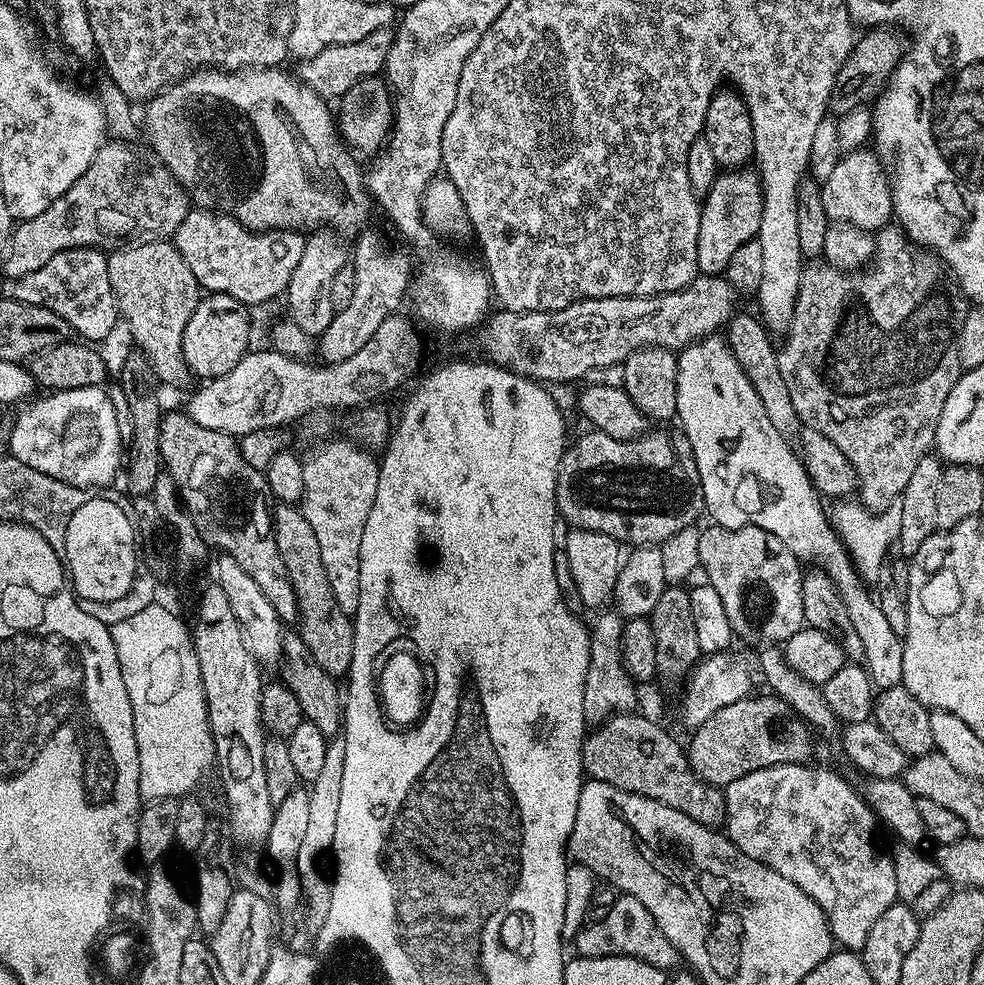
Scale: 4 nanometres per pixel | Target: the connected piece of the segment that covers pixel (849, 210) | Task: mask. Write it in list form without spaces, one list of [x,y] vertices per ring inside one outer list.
[[[867,147],[856,148],[841,155],[838,166],[834,166],[834,171],[830,173],[830,178],[820,184],[822,206],[829,221],[852,224],[864,232],[875,233],[893,219],[892,185],[889,173],[884,173],[883,162],[885,163],[875,151]]]

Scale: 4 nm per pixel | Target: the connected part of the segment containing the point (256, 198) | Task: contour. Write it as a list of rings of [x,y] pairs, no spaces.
[[[280,66],[243,70],[221,70],[207,67],[189,72],[183,80],[169,84],[157,96],[147,101],[145,108],[148,109],[144,112],[144,124],[148,127],[148,140],[152,143],[157,158],[172,171],[169,172],[171,179],[181,184],[199,207],[227,212],[239,224],[246,226],[252,232],[268,232],[271,228],[316,230],[321,226],[331,226],[337,233],[345,232],[349,238],[355,237],[365,227],[364,219],[368,216],[368,208],[370,209],[365,173],[356,165],[357,157],[351,151],[346,150],[339,135],[334,131],[334,112],[333,109],[332,112],[328,109],[329,101],[310,86],[306,86],[303,80],[297,78],[293,73],[292,77],[290,73],[283,72],[284,70]]]

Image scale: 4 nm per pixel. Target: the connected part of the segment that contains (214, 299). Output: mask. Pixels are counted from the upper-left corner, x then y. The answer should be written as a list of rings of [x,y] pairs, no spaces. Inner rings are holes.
[[[221,292],[205,295],[196,305],[194,314],[190,314],[190,322],[186,322],[186,330],[182,338],[182,352],[188,364],[189,373],[200,375],[200,378],[221,376],[244,357],[249,351],[248,339],[252,336],[252,324],[248,321],[249,305],[238,302],[238,298],[230,298]]]

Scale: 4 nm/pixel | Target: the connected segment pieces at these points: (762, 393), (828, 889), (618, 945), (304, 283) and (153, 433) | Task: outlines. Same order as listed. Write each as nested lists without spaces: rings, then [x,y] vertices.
[[[733,315],[726,324],[726,339],[728,349],[738,358],[744,373],[750,378],[750,386],[762,398],[762,410],[766,410],[766,418],[774,425],[774,430],[782,434],[782,438],[789,442],[795,441],[800,435],[802,425],[798,414],[794,410],[794,402],[790,402],[790,390],[786,390],[786,382],[782,379],[782,370],[778,370],[777,347],[768,338],[769,329],[755,315]]]
[[[812,762],[779,764],[762,770],[754,770],[742,778],[730,782],[723,789],[723,794],[728,839],[734,842],[734,846],[738,846],[738,850],[742,850],[742,854],[750,854],[750,858],[770,866],[770,870],[778,870],[778,874],[782,874],[782,878],[790,878],[790,882],[794,882],[794,886],[798,886],[803,892],[810,894],[810,898],[814,898],[814,902],[818,902],[818,906],[826,914],[828,925],[832,931],[832,939],[837,945],[852,946],[855,940],[856,943],[862,942],[870,934],[870,926],[874,926],[874,922],[878,922],[878,918],[882,914],[886,914],[889,906],[897,903],[895,882],[892,879],[891,859],[884,857],[883,860],[876,853],[876,844],[872,841],[872,835],[876,832],[876,826],[878,827],[878,820],[872,815],[872,810],[864,800],[863,795],[857,789],[855,792],[838,773],[831,772],[828,768],[815,768]]]
[[[620,894],[615,898],[617,900],[605,910],[601,920],[585,923],[581,928],[574,938],[575,951],[581,956],[629,956],[659,968],[675,969],[681,963],[680,954],[666,934],[658,930],[650,910],[646,910],[646,906],[633,896]]]
[[[328,230],[313,231],[305,239],[302,258],[298,261],[294,274],[290,274],[288,283],[287,315],[305,334],[313,338],[319,338],[323,334],[326,326],[330,326],[332,317],[337,313],[336,307],[330,302],[330,285],[334,283],[334,274],[338,274],[338,270],[346,267],[346,248],[344,252],[343,246],[335,238],[337,239]]]
[[[132,350],[124,364],[120,374],[119,383],[126,394],[128,408],[130,408],[131,422],[133,426],[130,435],[132,448],[126,454],[124,479],[126,478],[126,490],[128,496],[133,499],[151,495],[156,483],[156,478],[162,471],[162,458],[160,452],[160,423],[163,420],[164,406],[160,402],[158,390],[160,383],[154,374],[152,364],[139,350]]]

